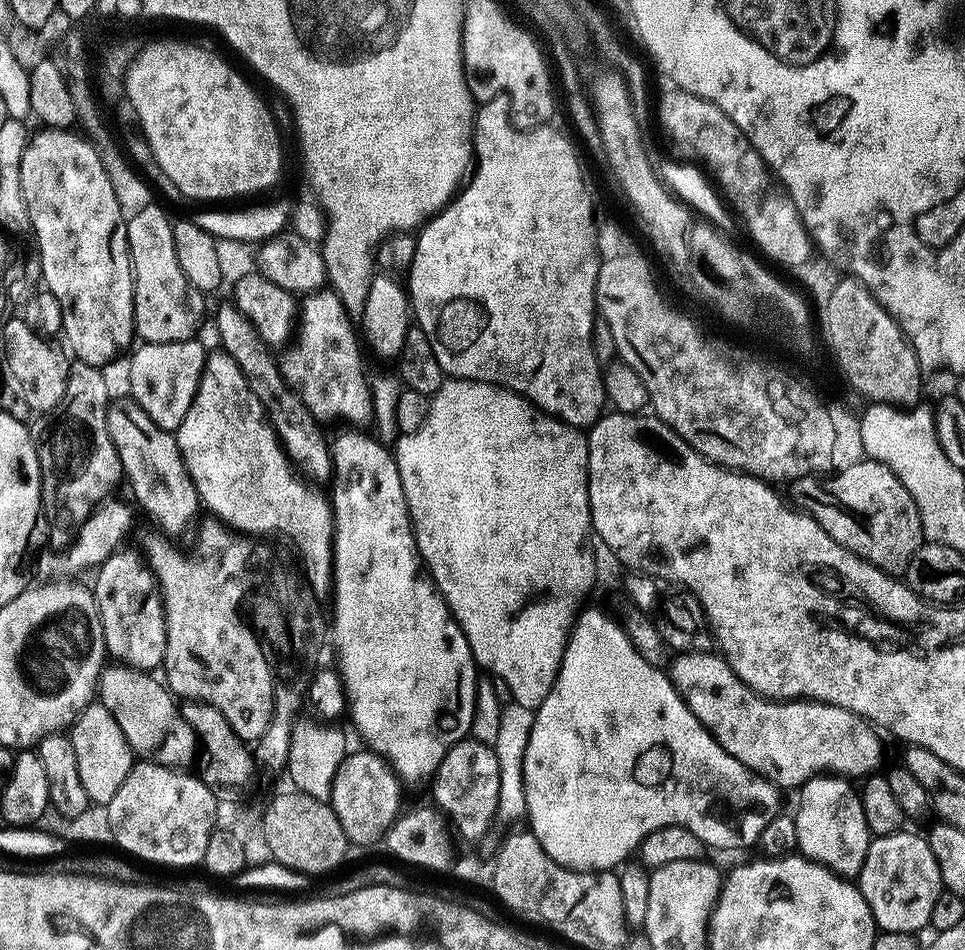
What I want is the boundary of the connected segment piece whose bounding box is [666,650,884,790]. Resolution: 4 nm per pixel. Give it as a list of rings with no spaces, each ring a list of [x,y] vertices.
[[[712,650],[682,652],[672,657],[672,665],[670,660],[666,671],[686,706],[690,706],[694,718],[698,718],[698,722],[702,722],[702,726],[708,728],[708,733],[719,742],[722,750],[726,750],[726,754],[738,758],[742,766],[766,778],[777,788],[799,789],[809,778],[820,773],[845,778],[867,778],[879,769],[876,767],[884,756],[884,748],[880,745],[881,733],[850,710],[842,706],[823,704],[820,700],[769,700],[768,697],[757,694],[750,686],[746,686],[746,682],[742,682],[742,678],[734,674],[734,670],[725,662],[723,656]]]

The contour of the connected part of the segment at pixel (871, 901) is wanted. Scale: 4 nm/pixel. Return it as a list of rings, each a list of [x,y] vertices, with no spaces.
[[[908,831],[869,839],[866,860],[862,862],[858,887],[880,932],[920,934],[924,927],[931,925],[934,902],[945,891],[940,867],[927,839]]]

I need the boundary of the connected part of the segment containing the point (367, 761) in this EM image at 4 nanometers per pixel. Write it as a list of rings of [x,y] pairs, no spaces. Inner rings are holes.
[[[349,751],[348,757],[338,766],[338,774],[334,774],[330,803],[338,822],[342,822],[342,830],[353,845],[372,844],[383,841],[384,834],[390,825],[401,815],[400,787],[402,781],[387,760],[378,752]]]

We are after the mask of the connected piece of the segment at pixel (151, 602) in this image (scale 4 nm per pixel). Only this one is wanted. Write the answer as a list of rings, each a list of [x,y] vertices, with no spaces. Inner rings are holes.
[[[117,550],[106,557],[103,564],[95,569],[96,605],[98,614],[102,618],[102,634],[107,655],[113,661],[126,664],[130,668],[141,670],[156,670],[163,665],[166,654],[166,618],[164,617],[164,601],[160,599],[160,590],[156,576],[148,567],[147,560],[139,551],[124,552]]]

